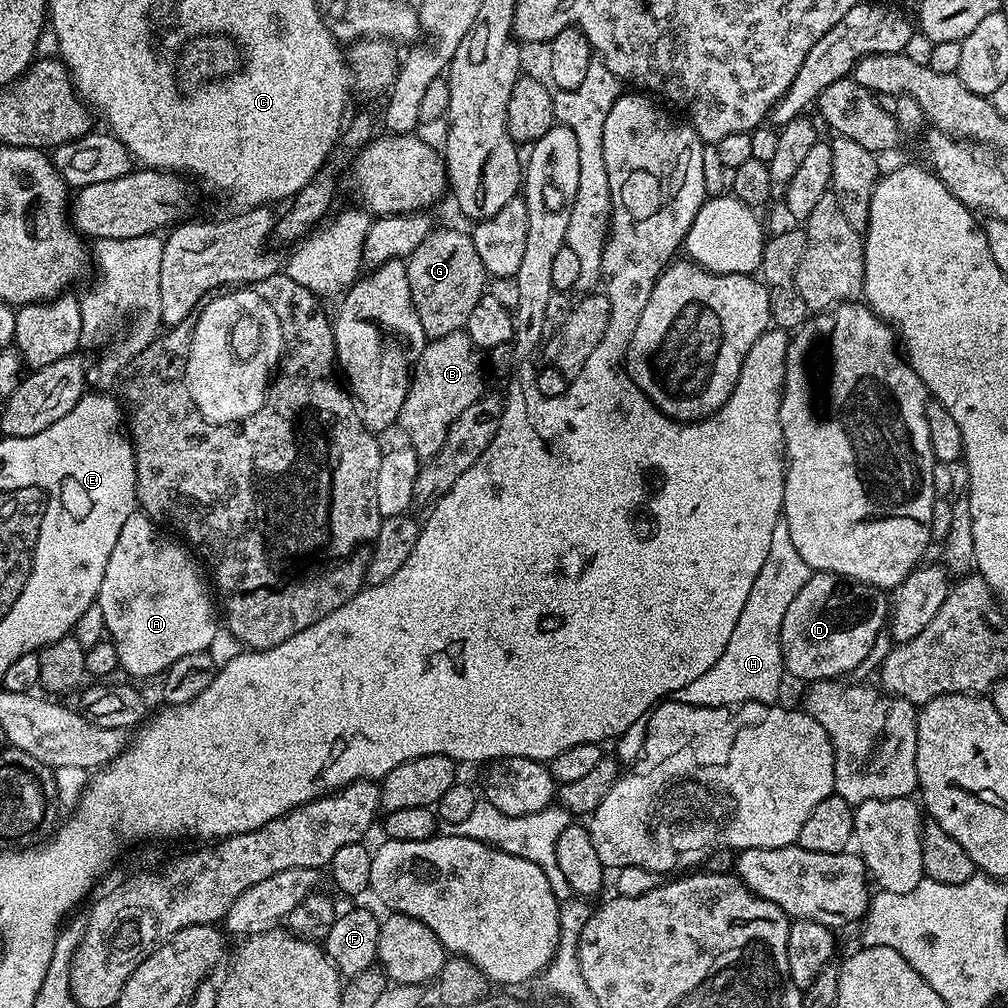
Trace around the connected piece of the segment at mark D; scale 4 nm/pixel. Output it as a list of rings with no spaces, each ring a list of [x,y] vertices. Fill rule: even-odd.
[[[813,571],[812,577],[806,582],[806,586],[802,586],[802,590],[798,590],[798,594],[794,597],[794,602],[790,602],[790,606],[786,609],[786,618],[782,618],[782,630],[780,631],[780,649],[784,655],[784,671],[789,677],[797,676],[803,682],[815,682],[818,680],[835,680],[837,678],[847,677],[847,672],[852,672],[868,655],[872,652],[872,647],[876,644],[880,632],[885,631],[886,621],[890,611],[890,596],[885,589],[876,588],[873,584],[863,584],[861,580],[849,580],[843,576],[836,576],[832,572]]]

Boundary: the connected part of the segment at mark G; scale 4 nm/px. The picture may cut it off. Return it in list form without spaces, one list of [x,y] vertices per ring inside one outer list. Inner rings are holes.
[[[439,228],[422,238],[406,260],[412,305],[428,338],[461,331],[467,325],[470,310],[474,310],[478,298],[486,294],[485,268],[471,235],[456,228]]]

